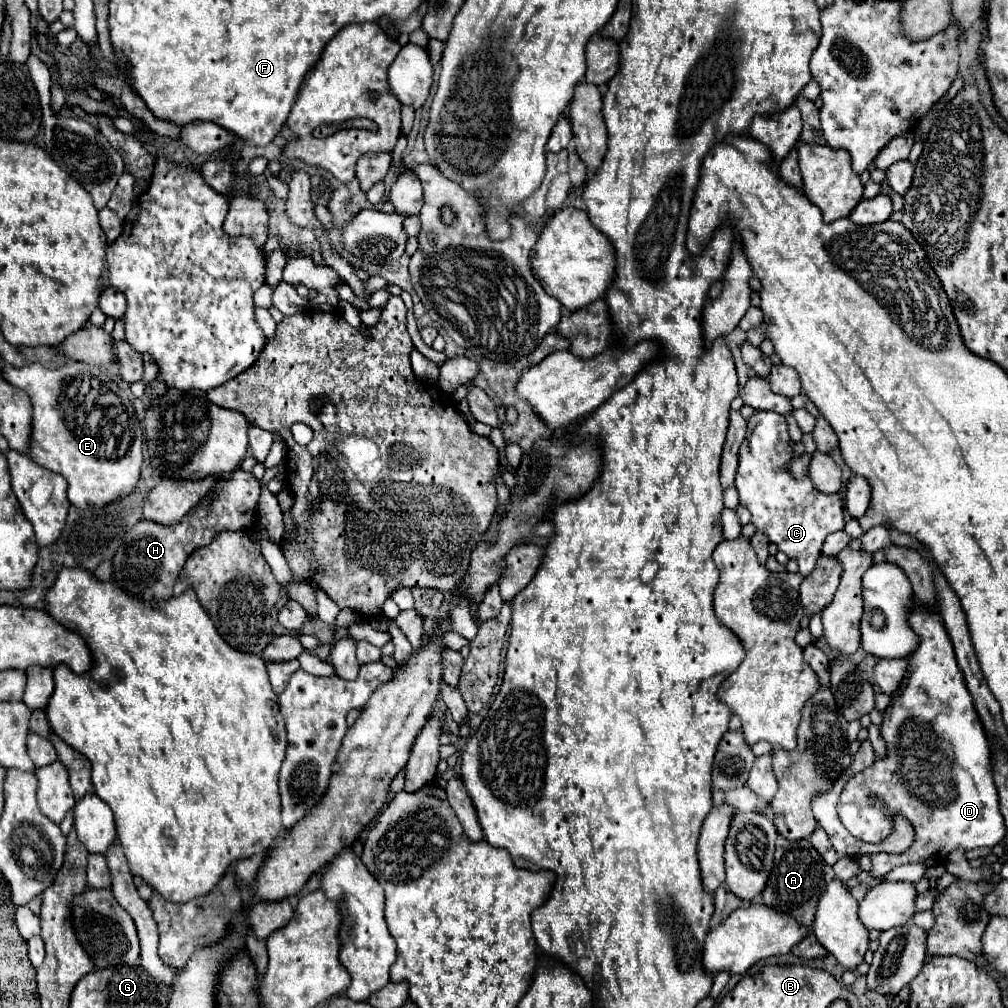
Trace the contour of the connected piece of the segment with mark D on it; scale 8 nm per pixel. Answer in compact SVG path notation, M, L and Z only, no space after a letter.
M921 603L913 607L909 613L909 625L919 637L917 649L907 657L907 675L901 681L901 689L891 695L889 707L883 711L881 735L887 743L887 755L877 757L871 767L853 775L845 787L855 791L857 795L879 795L887 805L893 805L895 813L903 813L915 825L915 843L911 851L901 855L885 855L877 853L871 857L871 875L883 877L893 867L903 863L925 863L929 867L937 867L939 861L947 861L949 853L955 849L979 849L993 847L1003 841L1005 825L1003 815L999 811L999 795L993 783L991 771L991 745L987 735L983 733L983 723L975 711L973 697L965 687L965 679L961 679L961 671L957 667L951 639L943 627L943 619L927 611Z

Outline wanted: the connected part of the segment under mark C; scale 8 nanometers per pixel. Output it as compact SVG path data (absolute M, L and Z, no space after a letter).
M755 411L751 419L747 421L747 435L739 451L739 469L735 487L739 491L739 503L751 513L751 523L757 531L761 531L771 543L777 545L779 551L783 551L789 559L799 563L799 575L807 577L817 563L821 545L829 533L835 533L843 529L843 495L825 495L817 491L809 477L797 481L789 475L789 461L793 457L791 451L791 439L787 433L787 421L785 417L773 413L773 411Z

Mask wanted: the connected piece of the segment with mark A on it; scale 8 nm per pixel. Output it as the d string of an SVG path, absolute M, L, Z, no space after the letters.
M783 835L777 837L777 845L775 845L775 861L773 861L773 871L767 879L767 885L761 893L763 903L779 913L791 915L795 917L801 925L811 927L813 919L815 919L815 909L817 909L817 901L819 895L825 893L827 883L831 883L835 877L831 865L827 865L821 855L815 851L815 847L807 841L789 841Z

